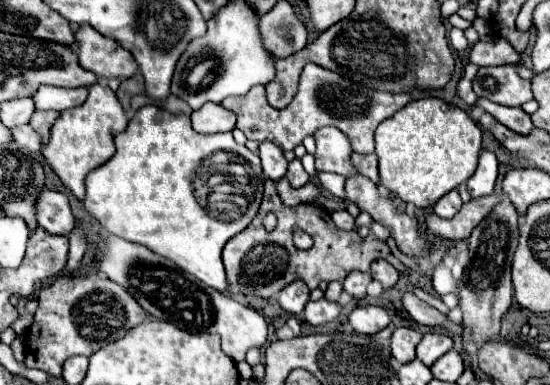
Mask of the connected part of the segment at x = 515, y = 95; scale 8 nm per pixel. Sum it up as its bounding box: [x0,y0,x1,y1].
[472,66,532,106]

